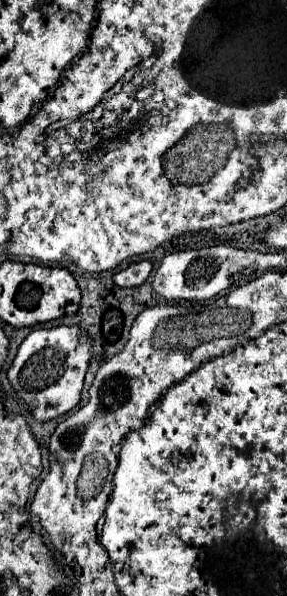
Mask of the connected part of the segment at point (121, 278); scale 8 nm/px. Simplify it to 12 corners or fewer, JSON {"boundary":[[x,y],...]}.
{"boundary":[[150,259],[132,263],[114,275],[120,287],[138,287],[152,271]]}

